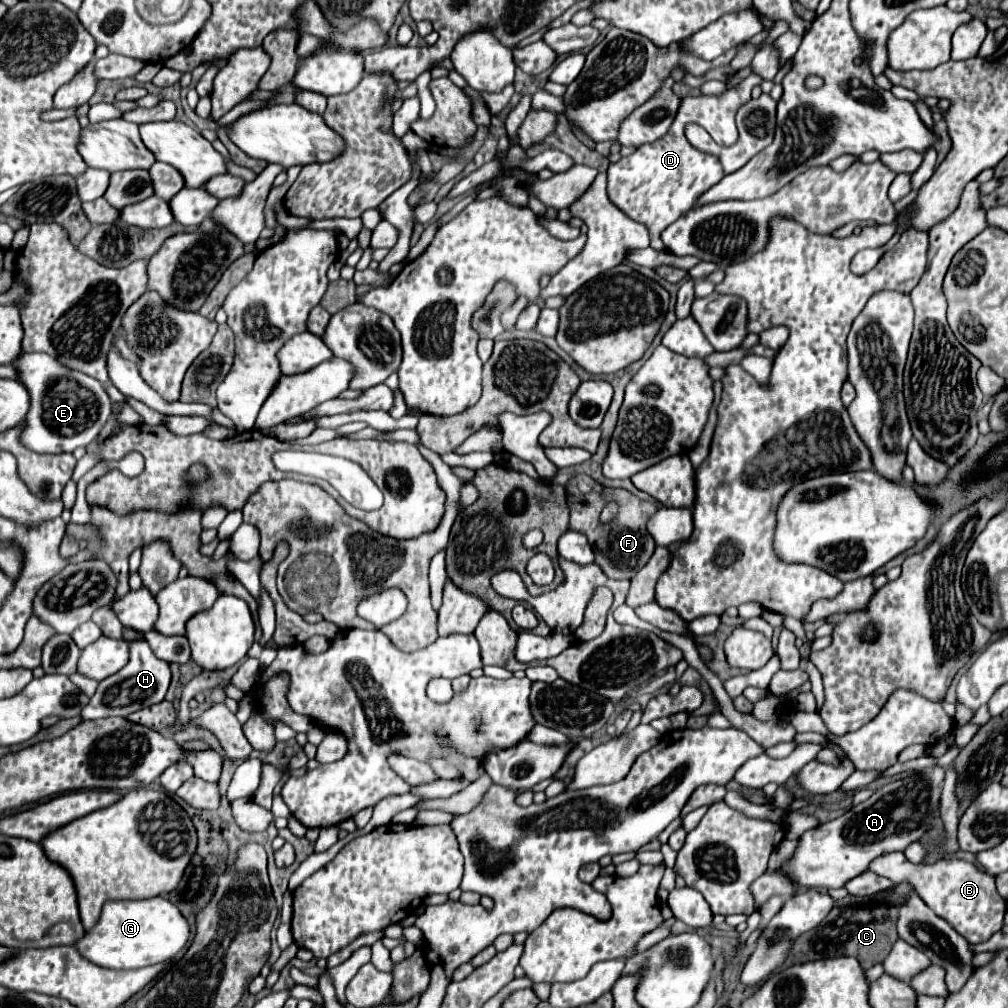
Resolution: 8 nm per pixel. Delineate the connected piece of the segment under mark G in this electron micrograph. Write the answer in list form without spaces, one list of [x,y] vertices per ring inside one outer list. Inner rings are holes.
[[[152,897],[142,901],[108,901],[98,925],[86,931],[86,937],[82,937],[76,947],[96,965],[108,969],[138,969],[176,957],[188,939],[190,925],[180,909],[166,897]]]

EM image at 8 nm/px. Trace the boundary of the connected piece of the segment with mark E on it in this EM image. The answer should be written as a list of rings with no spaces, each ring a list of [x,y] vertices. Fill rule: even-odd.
[[[22,353],[14,367],[20,371],[20,381],[28,385],[28,393],[32,393],[28,425],[20,435],[26,449],[40,453],[64,453],[86,447],[110,419],[112,401],[100,381],[84,373],[64,369],[64,365],[52,361],[46,353]]]

